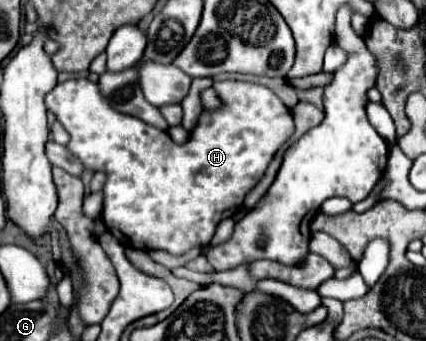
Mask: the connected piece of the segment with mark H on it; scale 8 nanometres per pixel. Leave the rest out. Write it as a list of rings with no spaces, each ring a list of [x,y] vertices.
[[[72,78],[72,80],[66,80],[66,82],[60,82],[54,86],[54,90],[46,96],[46,106],[48,110],[52,110],[56,114],[56,118],[60,120],[60,124],[66,128],[66,132],[70,134],[70,144],[68,144],[68,150],[72,154],[76,154],[86,168],[90,170],[102,170],[108,174],[108,180],[104,184],[104,210],[102,210],[102,220],[106,224],[106,228],[118,238],[120,244],[124,246],[132,246],[132,248],[140,248],[140,250],[166,250],[166,252],[172,252],[172,254],[184,254],[186,250],[190,250],[192,246],[206,246],[212,236],[214,236],[214,230],[218,226],[218,222],[222,222],[224,218],[230,218],[236,208],[244,202],[244,196],[262,180],[268,164],[272,162],[274,154],[278,152],[278,148],[294,134],[294,120],[292,120],[292,112],[284,106],[284,102],[280,102],[280,98],[276,98],[276,94],[272,94],[272,90],[268,90],[266,86],[260,86],[260,84],[248,84],[248,82],[214,82],[214,90],[220,94],[222,98],[222,108],[220,110],[204,110],[202,116],[198,118],[198,124],[194,126],[194,130],[190,132],[190,138],[186,144],[178,146],[176,142],[172,142],[172,138],[142,122],[140,118],[132,118],[128,114],[120,114],[118,110],[112,110],[112,106],[108,106],[108,102],[104,100],[104,96],[100,94],[100,88],[98,84],[90,82],[88,78]]]

